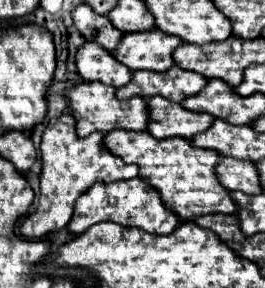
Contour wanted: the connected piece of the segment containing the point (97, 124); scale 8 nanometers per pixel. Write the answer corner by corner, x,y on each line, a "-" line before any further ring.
84,82
78,84
74,88
70,88
68,92
68,100
70,100
70,108
72,114
76,118
76,130
78,136
84,138
90,132
110,132
114,128
124,128
124,130
146,130
146,124
150,124
150,106
146,98
134,96
128,102
120,102
116,98
116,90
98,82

